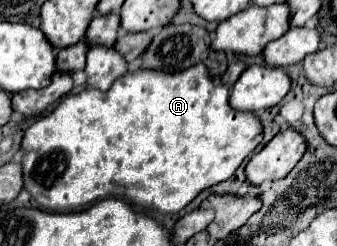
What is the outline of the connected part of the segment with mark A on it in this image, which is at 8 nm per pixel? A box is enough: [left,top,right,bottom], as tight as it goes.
[23,64,263,214]

